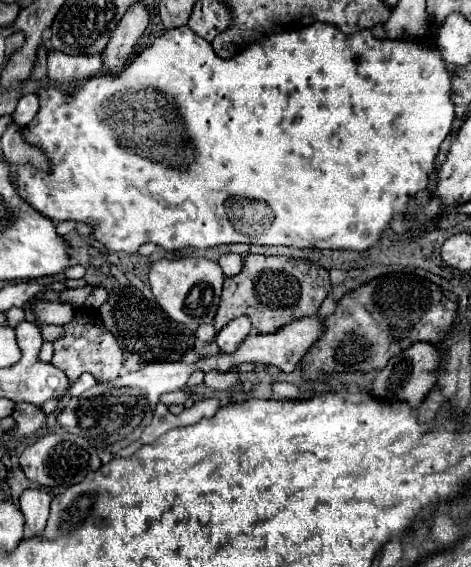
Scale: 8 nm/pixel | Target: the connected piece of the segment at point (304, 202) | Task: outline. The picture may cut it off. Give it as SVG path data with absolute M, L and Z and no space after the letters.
M314 22L302 30L268 36L234 58L224 60L214 54L210 42L194 34L188 26L180 26L156 38L154 44L144 48L140 56L126 66L124 74L116 78L98 74L72 90L62 90L58 86L36 90L40 96L40 110L34 120L24 126L24 138L46 150L52 160L52 172L48 174L30 166L16 166L18 194L54 222L94 222L98 226L94 232L96 240L112 252L122 250L134 254L144 242L154 242L164 250L180 250L184 246L210 248L232 242L368 250L382 240L394 216L404 216L406 206L416 192L428 188L428 176L434 172L440 144L448 136L454 120L454 106L448 98L448 90L450 74L436 48L406 40L376 40L370 30L362 30L356 36L344 36L330 24Z

